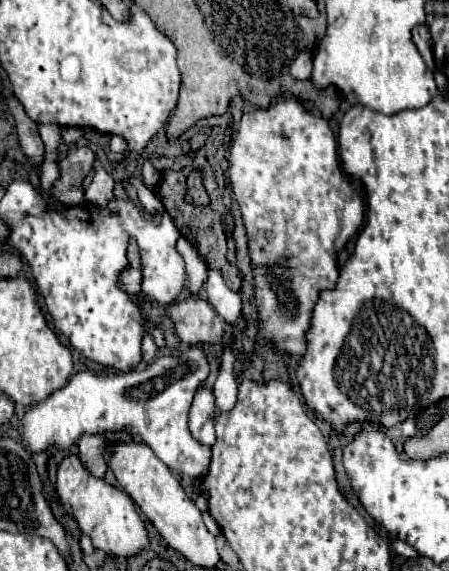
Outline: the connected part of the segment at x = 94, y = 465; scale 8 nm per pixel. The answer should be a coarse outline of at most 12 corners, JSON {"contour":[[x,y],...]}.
{"contour":[[124,433],[80,437],[78,457],[96,477],[110,471],[108,447]]}

